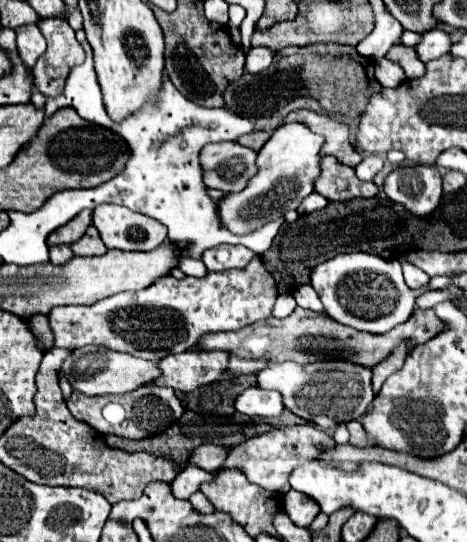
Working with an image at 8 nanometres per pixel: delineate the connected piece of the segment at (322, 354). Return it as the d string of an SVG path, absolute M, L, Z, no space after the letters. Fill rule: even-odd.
M295 307L295 311L283 319L271 317L271 319L263 319L259 323L253 323L251 327L243 327L239 331L203 335L203 339L199 341L199 347L207 349L207 351L211 351L211 349L231 351L229 371L227 371L231 375L255 375L255 371L261 371L269 363L283 363L283 361L317 363L317 361L327 361L327 359L329 361L343 359L343 361L351 361L361 367L373 369L377 363L387 359L399 343L407 341L409 351L411 351L415 345L433 339L435 335L439 335L445 329L447 329L447 325L435 315L433 309L427 309L427 311L415 309L407 323L391 329L389 333L373 335L373 333L357 331L353 327L345 327L345 325L333 321L325 313L315 313L315 311L309 311L303 307Z

